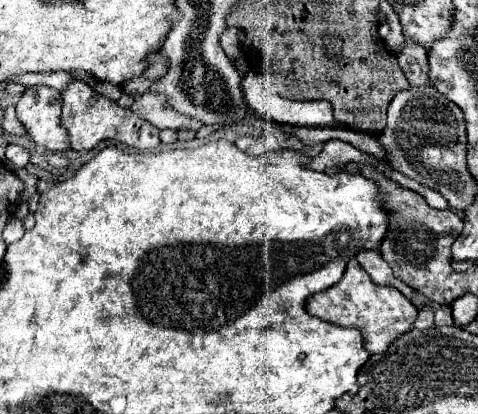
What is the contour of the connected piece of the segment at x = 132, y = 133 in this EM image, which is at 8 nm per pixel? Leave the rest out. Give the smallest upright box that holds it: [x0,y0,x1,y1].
[60,80,160,150]

